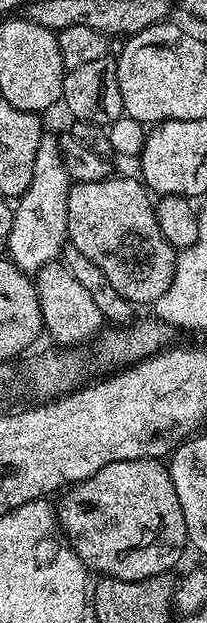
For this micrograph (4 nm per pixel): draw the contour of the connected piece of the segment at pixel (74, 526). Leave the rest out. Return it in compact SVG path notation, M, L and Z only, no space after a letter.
M144 458L143 460L119 460L115 464L107 464L107 468L99 468L95 476L87 480L70 485L64 491L61 506L59 502L59 517L61 520L61 529L64 530L66 538L69 540L73 551L79 556L79 560L90 571L98 570L98 575L106 578L118 578L119 580L143 580L151 576L168 574L174 568L173 565L181 558L181 553L187 550L189 537L187 536L187 524L183 520L183 508L179 508L179 496L175 496L175 484L171 484L168 465L159 458Z

